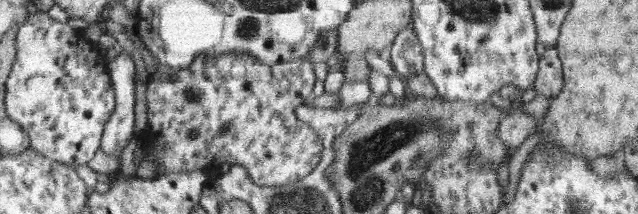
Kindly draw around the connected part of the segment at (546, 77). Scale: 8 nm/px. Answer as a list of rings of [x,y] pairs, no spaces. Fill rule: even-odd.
[[[556,47],[546,48],[540,60],[540,71],[538,79],[533,88],[537,94],[543,94],[545,97],[554,99],[561,95],[564,90],[564,75],[567,66],[560,59],[559,52]]]

